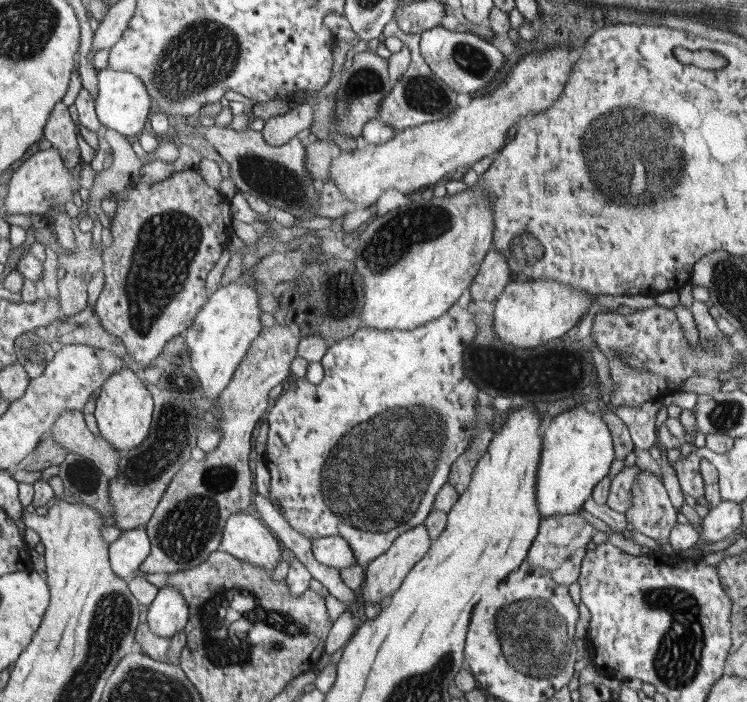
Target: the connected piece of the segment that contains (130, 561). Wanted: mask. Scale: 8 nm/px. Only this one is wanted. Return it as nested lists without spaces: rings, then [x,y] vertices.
[[[144,530],[122,531],[110,546],[110,566],[122,578],[130,578],[150,554],[152,544]]]

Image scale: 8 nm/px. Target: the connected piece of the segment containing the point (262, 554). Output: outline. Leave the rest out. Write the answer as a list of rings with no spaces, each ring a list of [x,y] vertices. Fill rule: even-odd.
[[[245,513],[234,514],[226,521],[220,550],[264,570],[274,570],[282,558],[280,544],[269,528]]]

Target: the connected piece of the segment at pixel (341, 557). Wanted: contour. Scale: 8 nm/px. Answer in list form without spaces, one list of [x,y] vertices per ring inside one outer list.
[[[340,536],[318,538],[312,541],[311,544],[314,558],[327,567],[333,566],[340,570],[358,564],[358,560],[354,558],[352,548]]]

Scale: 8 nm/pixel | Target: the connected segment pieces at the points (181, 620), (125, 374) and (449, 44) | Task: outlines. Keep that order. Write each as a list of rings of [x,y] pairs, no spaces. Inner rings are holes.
[[[172,586],[160,588],[147,610],[146,622],[150,626],[150,632],[158,634],[160,638],[173,637],[189,622],[189,603]]]
[[[131,368],[113,374],[105,385],[101,386],[100,396],[96,399],[94,417],[101,438],[121,452],[136,449],[136,446],[142,445],[149,437],[154,406],[150,391],[142,386]]]
[[[438,25],[420,33],[419,46],[422,59],[429,64],[433,74],[448,83],[454,90],[458,90],[458,94],[462,94],[466,99],[469,94],[484,90],[506,62],[502,52],[488,39],[463,28],[451,31]]]

